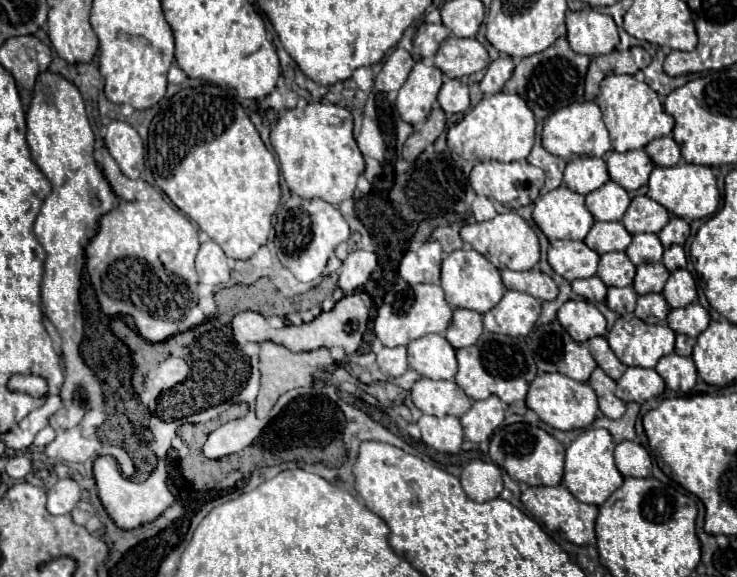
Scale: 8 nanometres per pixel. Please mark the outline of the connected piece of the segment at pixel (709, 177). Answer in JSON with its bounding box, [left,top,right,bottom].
[648,162,720,222]

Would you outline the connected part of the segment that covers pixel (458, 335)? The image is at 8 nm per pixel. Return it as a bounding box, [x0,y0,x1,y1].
[446,308,482,348]

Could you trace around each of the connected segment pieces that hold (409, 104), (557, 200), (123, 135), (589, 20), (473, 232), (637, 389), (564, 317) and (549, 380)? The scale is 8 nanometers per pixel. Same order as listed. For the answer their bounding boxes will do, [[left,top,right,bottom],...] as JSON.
[[396,62,444,124],[533,186,594,240],[104,120,144,178],[566,10,620,56],[460,212,540,270],[616,368,664,402],[558,300,606,342],[526,372,598,430]]

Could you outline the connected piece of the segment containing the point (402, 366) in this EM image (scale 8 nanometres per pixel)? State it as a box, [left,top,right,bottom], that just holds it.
[378,346,408,376]

